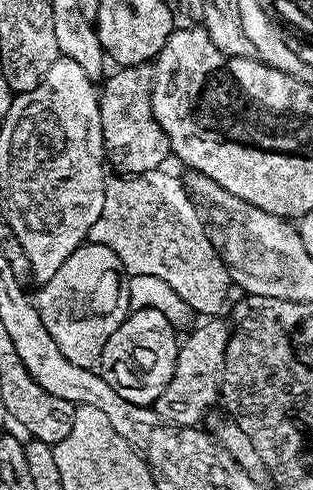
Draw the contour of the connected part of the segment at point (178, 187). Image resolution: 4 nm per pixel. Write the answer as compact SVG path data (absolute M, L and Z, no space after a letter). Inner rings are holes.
M165 169L148 171L145 175L132 177L113 177L105 184L103 197L103 213L99 213L99 221L91 225L88 242L107 245L119 257L130 276L146 275L149 279L158 279L166 283L187 306L198 311L201 317L217 317L225 307L225 298L229 295L231 280L229 271L221 259L220 250L209 240L205 232L206 220L194 203L185 184L180 178L168 175Z

